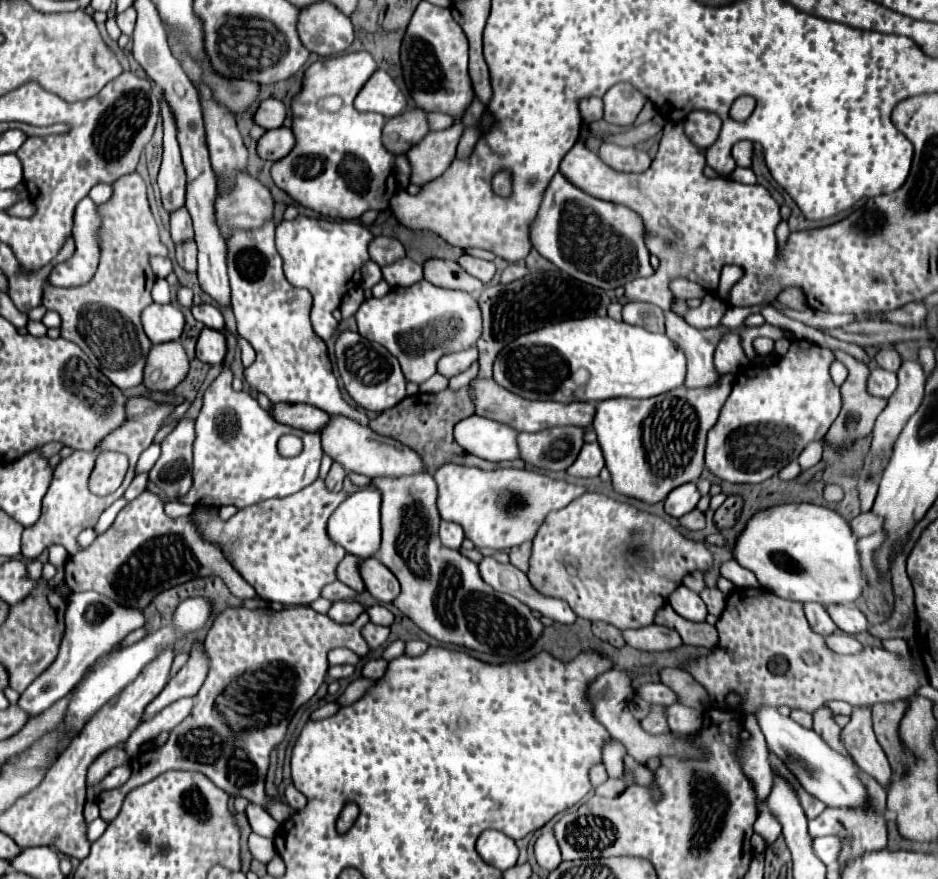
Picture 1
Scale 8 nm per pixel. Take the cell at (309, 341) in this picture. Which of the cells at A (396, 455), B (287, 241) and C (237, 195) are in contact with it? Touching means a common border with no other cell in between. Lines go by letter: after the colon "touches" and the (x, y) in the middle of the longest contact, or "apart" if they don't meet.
A: touches (350, 418)
B: touches (296, 286)
C: touches (249, 229)

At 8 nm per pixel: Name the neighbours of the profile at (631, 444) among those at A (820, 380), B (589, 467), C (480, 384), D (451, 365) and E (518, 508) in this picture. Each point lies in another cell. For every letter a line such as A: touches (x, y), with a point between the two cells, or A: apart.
A: touches (716, 420)
B: touches (601, 452)
C: touches (595, 415)
D: apart
E: apart

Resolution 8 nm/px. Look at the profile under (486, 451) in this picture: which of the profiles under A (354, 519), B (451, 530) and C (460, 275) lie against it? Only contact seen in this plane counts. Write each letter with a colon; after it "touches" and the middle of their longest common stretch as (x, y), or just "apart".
A: apart
B: apart
C: apart

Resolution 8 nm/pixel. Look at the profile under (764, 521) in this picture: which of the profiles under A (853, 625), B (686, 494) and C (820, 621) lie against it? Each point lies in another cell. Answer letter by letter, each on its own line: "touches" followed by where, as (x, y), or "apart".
A: touches (840, 604)
B: apart
C: touches (815, 602)

